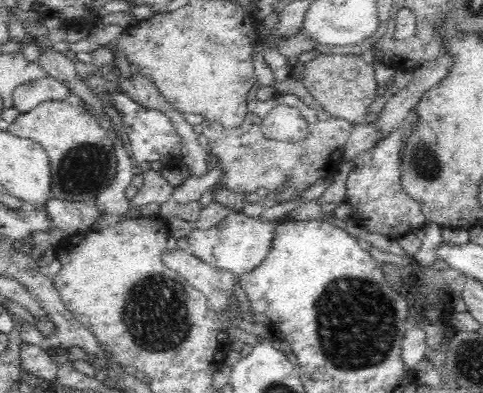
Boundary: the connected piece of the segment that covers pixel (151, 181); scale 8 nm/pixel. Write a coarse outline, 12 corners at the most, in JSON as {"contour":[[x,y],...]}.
{"contour":[[159,166],[143,172],[144,185],[129,200],[132,206],[171,199],[174,186]]}

